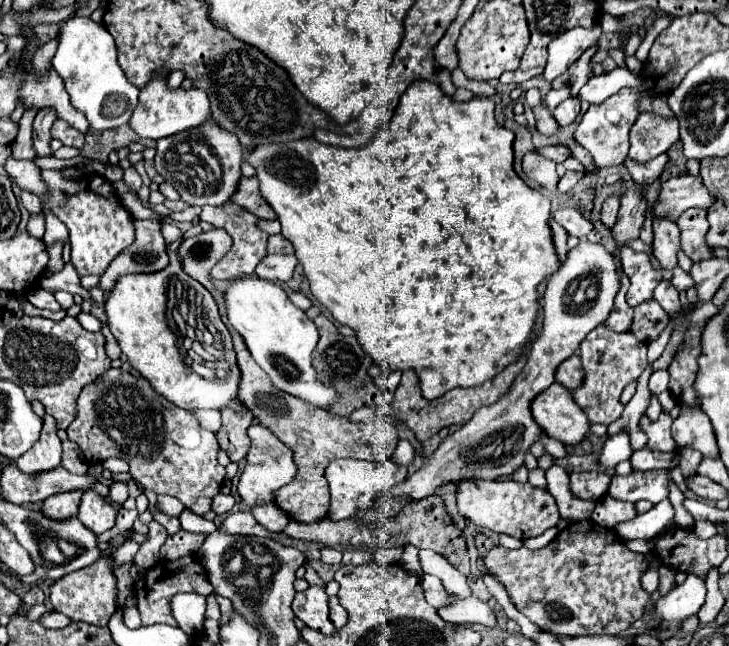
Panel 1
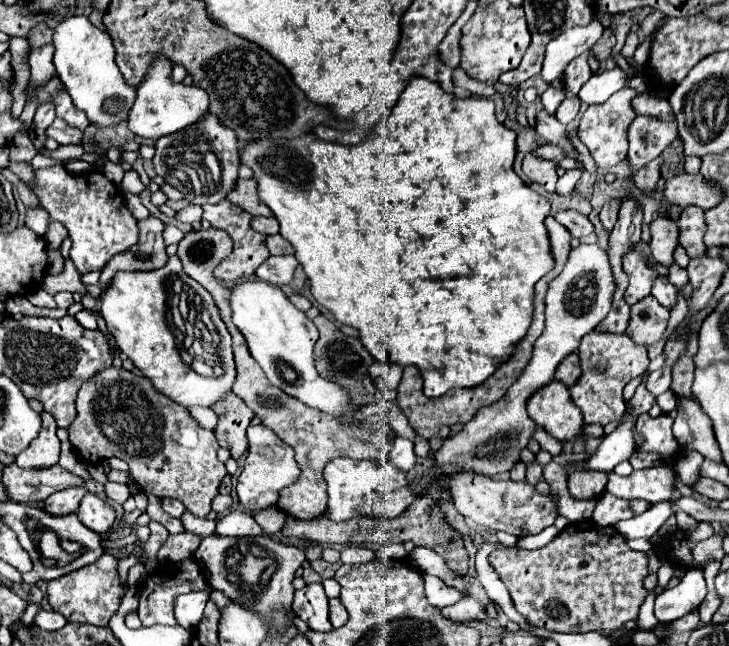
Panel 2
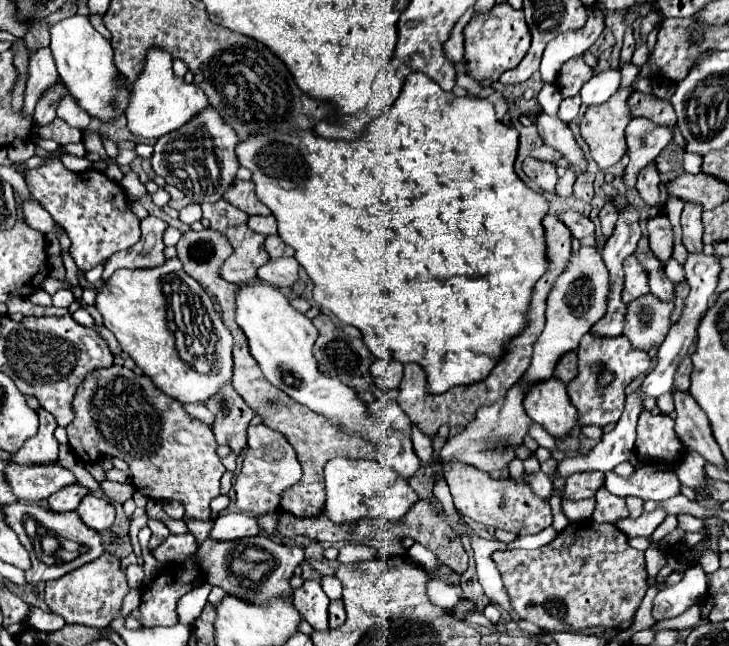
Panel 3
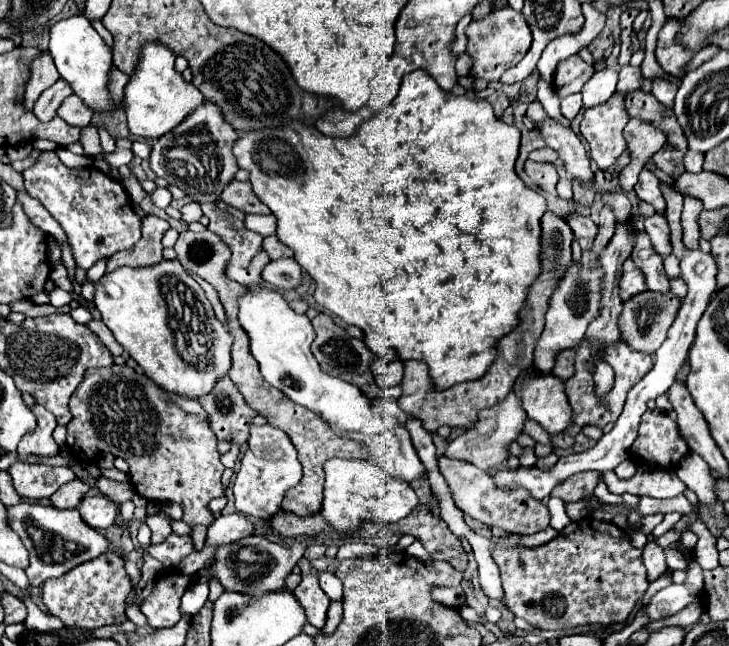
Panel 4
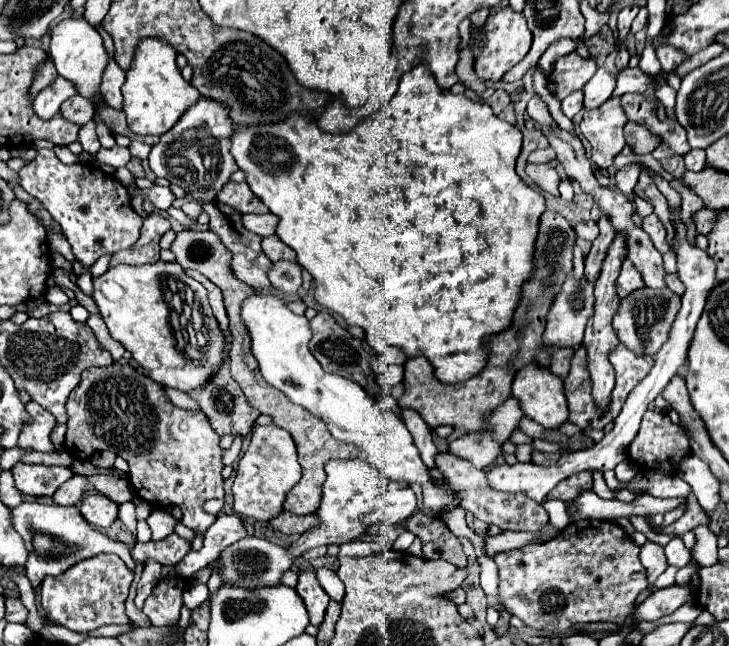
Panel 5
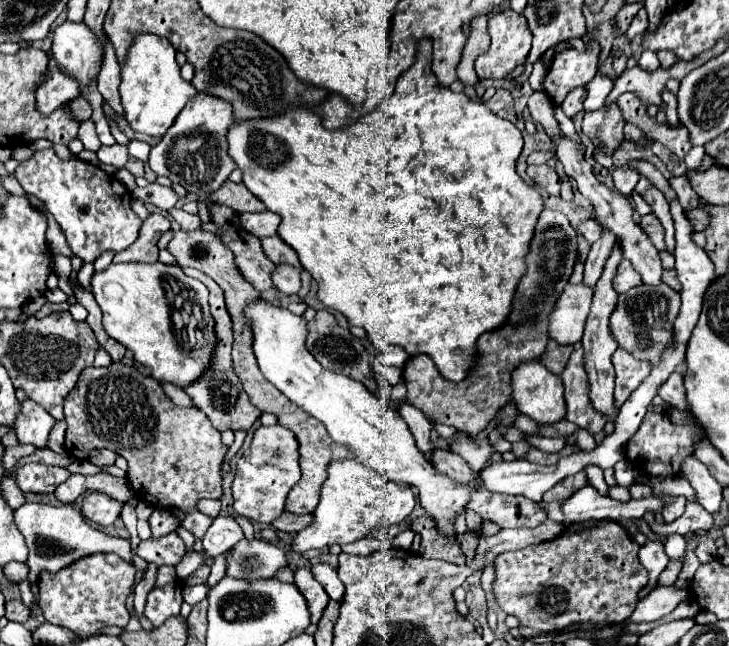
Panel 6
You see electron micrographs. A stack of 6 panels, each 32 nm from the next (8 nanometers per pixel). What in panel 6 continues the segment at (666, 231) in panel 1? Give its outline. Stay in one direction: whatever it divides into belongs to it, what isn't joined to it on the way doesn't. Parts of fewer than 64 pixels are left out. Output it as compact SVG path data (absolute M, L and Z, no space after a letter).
M654 214L644 216L642 222L640 222L640 228L650 236L652 244L654 244L658 250L666 250L666 244L664 244L664 228L662 228L660 220L658 220Z

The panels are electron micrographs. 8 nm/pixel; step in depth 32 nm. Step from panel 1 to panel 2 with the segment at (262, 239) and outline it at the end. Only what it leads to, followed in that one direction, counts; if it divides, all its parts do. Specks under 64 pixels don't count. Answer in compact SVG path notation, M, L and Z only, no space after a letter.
M224 200L224 204L214 204L214 206L208 206L204 204L202 206L204 214L202 214L202 220L208 220L214 228L222 228L228 232L228 236L232 238L234 242L234 248L232 248L232 254L228 254L216 268L214 268L214 276L218 280L224 280L224 282L236 282L236 280L242 280L242 278L248 278L248 276L254 276L256 268L266 260L266 234L260 234L256 232L250 222L252 222L252 214L248 214L246 210L242 210L240 206Z

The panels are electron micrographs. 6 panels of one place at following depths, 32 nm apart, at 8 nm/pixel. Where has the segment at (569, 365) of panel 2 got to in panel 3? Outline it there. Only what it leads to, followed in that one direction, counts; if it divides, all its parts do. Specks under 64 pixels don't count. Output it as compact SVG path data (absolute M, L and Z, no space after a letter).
M568 352L568 356L564 356L564 360L560 360L560 364L556 366L556 372L554 372L554 378L562 380L564 384L572 382L578 374L578 358L576 358L576 352Z

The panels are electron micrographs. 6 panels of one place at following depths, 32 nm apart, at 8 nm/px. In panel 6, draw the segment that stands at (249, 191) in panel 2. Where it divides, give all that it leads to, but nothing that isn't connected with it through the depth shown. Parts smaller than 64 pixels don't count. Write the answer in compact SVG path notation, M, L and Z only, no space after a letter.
M224 182L222 188L212 194L212 202L230 206L238 214L264 212L266 210L266 206L244 184L234 184L234 182Z

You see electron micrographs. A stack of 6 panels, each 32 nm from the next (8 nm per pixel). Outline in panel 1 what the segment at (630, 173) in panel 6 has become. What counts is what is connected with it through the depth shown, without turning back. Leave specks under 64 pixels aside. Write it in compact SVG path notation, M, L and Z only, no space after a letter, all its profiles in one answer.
M642 112L630 130L629 140L628 156L636 162L648 162L680 140L678 120L676 116L664 118L652 112Z

